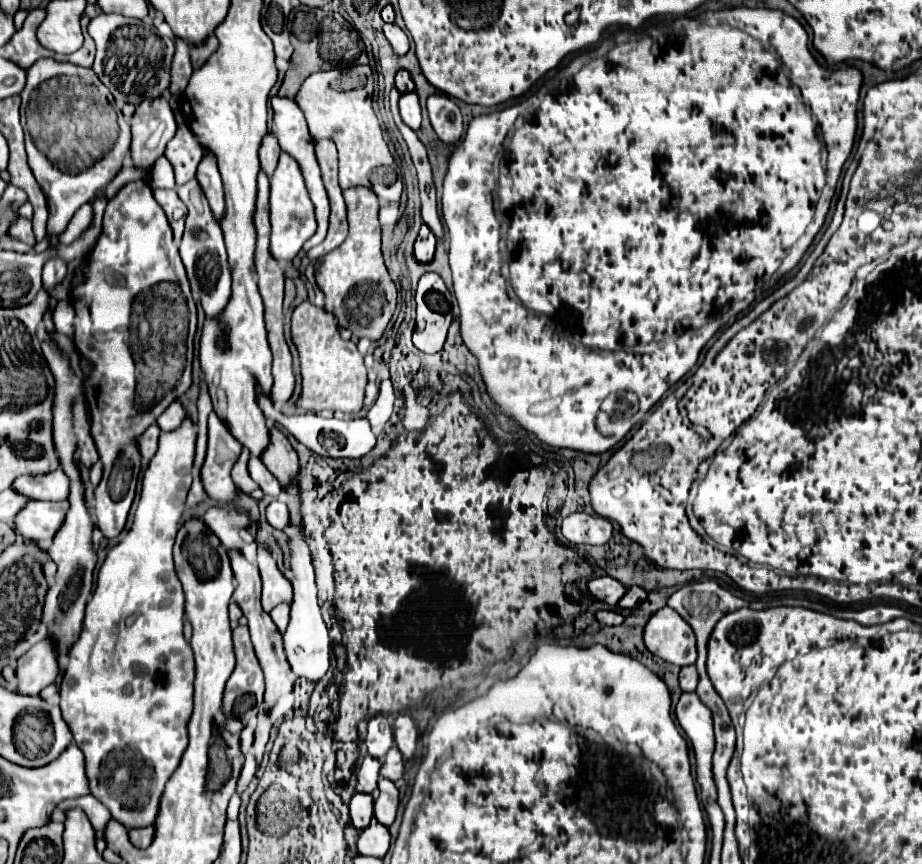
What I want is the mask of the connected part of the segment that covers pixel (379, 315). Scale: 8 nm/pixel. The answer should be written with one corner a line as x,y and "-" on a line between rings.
365,186
349,188
343,196
347,202
349,236
339,248
321,258
317,284
325,292
329,308
337,316
341,328
349,328
357,338
367,336
371,340
379,340
397,304
397,288
381,254
381,226
377,218
379,204
375,192

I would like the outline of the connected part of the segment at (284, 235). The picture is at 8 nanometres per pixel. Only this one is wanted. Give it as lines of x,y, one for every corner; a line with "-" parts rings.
281,152
277,170
271,178
271,250
273,256
281,262
289,262
297,256
301,246
315,234
315,206
311,204
309,190
301,176
297,162

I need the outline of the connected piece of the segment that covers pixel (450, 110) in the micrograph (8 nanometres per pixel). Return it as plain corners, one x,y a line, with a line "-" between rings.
433,94
427,98
427,112
433,130
437,132
439,140
445,144
459,142
463,134
463,116
459,106
443,94

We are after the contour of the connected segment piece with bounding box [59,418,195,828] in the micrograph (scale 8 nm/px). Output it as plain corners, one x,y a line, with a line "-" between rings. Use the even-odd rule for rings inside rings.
189,418
181,428
161,434
159,450
143,476
141,500
135,510
133,526
123,540
109,550
99,568
97,588
85,606
83,628
69,650
69,662
59,686
59,706
71,728
73,740
85,756
91,794
111,810
115,820
129,824
131,828
155,822
165,782
175,772
187,744
195,662
193,652
183,638
183,590
173,568
171,548
191,486
193,456
195,432

